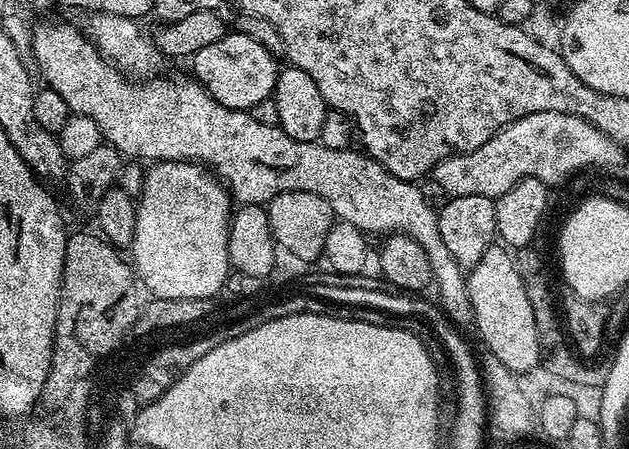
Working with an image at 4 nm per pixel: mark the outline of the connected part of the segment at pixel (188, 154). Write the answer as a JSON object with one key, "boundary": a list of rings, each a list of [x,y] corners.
{"boundary":[[[39,23],[34,24],[31,33],[30,54],[35,55],[35,63],[43,74],[43,83],[52,87],[61,97],[65,97],[65,105],[76,115],[90,117],[97,121],[103,130],[103,138],[119,152],[120,156],[131,159],[147,159],[146,161],[162,161],[173,159],[186,163],[197,163],[207,168],[224,187],[227,188],[236,204],[257,203],[266,205],[273,197],[290,191],[304,191],[321,197],[331,207],[331,214],[338,222],[355,225],[368,236],[386,237],[392,233],[408,235],[429,257],[431,277],[434,286],[439,286],[438,306],[447,318],[464,333],[475,331],[475,314],[469,301],[467,275],[464,268],[453,261],[453,253],[445,245],[441,237],[441,229],[437,229],[438,210],[423,196],[423,191],[412,180],[393,177],[389,169],[385,169],[377,160],[359,149],[325,149],[318,141],[306,143],[293,141],[280,127],[261,125],[261,121],[253,121],[250,111],[238,111],[221,105],[221,101],[213,98],[206,89],[194,78],[159,79],[152,78],[142,87],[142,82],[129,82],[111,60],[100,53],[99,48],[71,23]]]}

